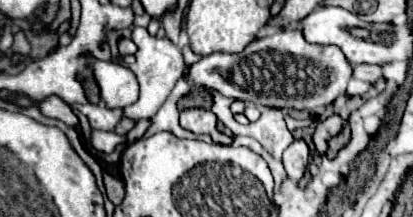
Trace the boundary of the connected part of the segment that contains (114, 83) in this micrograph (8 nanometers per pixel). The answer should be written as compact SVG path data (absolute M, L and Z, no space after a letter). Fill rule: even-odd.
M89 58L89 68L95 74L101 100L109 108L125 108L137 100L139 86L135 74L129 68L119 62L105 62L99 58Z

